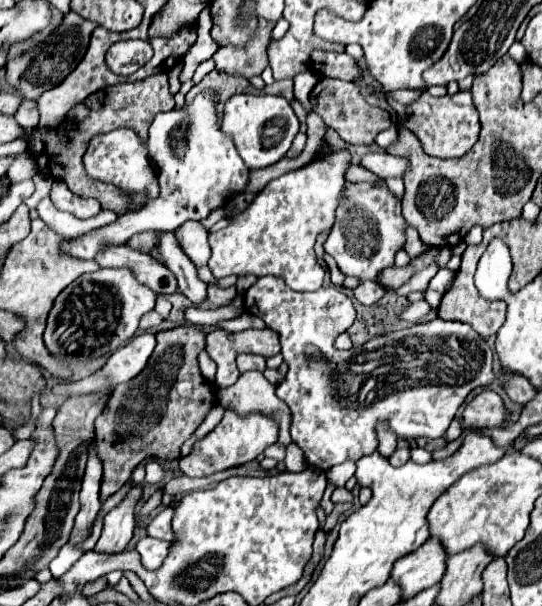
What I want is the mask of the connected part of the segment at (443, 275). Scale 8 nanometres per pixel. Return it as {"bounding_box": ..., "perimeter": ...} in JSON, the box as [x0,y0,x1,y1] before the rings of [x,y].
{"bounding_box":[429,268,455,292],"perimeter":[[[441,268],[441,270],[433,276],[433,280],[429,282],[429,288],[435,288],[435,290],[439,290],[439,292],[445,292],[445,288],[451,286],[453,278],[455,278],[455,272],[453,272],[453,270]]]}

